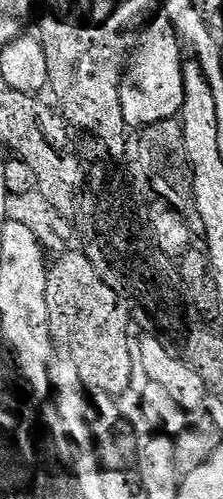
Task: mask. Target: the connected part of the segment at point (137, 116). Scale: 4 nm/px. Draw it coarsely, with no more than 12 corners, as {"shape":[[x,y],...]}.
{"shape":[[171,20],[141,31],[121,76],[125,125],[177,118],[183,43]]}

